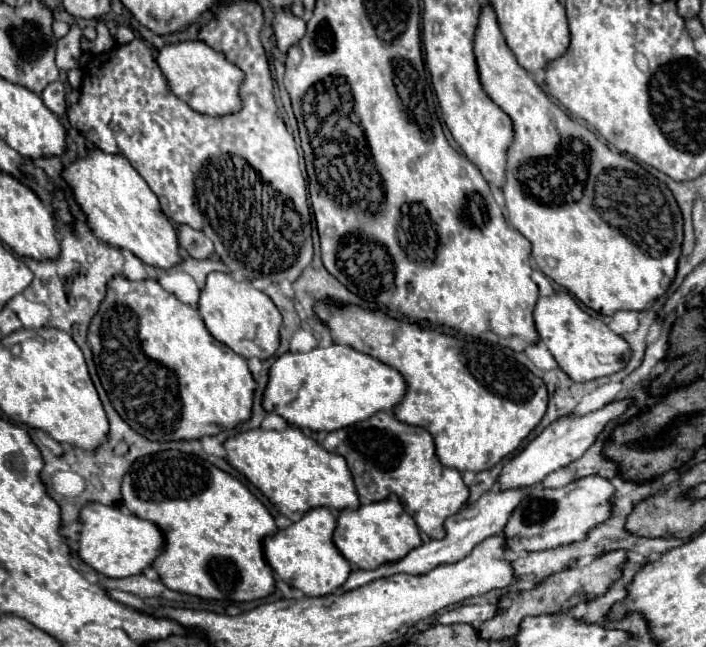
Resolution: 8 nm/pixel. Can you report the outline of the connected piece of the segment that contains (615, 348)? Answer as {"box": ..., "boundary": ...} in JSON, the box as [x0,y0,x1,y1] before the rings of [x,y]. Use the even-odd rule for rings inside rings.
{"box":[533,292,631,382],"boundary":[[[555,292],[551,296],[539,296],[533,312],[535,328],[539,338],[545,342],[553,358],[557,360],[559,368],[573,380],[573,382],[589,382],[601,376],[609,376],[619,372],[627,358],[631,358],[631,348],[627,342],[609,330],[609,326],[585,310],[577,306],[571,294]]]}

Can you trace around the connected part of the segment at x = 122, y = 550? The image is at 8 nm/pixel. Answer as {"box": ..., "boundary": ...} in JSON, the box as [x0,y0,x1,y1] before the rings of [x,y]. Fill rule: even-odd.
{"box":[79,502,163,578],"boundary":[[[89,502],[81,508],[79,522],[83,526],[79,534],[79,558],[103,576],[125,578],[141,574],[163,550],[163,536],[153,522],[141,520],[117,506]]]}

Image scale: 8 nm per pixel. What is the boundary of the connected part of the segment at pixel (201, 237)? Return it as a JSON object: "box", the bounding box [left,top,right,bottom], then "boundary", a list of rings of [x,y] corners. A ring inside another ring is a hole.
{"box":[179,226,213,260],"boundary":[[[191,226],[179,228],[179,246],[185,248],[195,260],[205,260],[213,254],[213,242],[201,230],[195,230]]]}

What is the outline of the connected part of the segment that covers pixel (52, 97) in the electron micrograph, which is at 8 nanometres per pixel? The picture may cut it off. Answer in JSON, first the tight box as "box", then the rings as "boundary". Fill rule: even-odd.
{"box":[41,82,67,116],"boundary":[[[51,82],[51,84],[41,92],[41,100],[43,100],[43,104],[45,104],[55,116],[63,116],[65,110],[67,110],[65,92],[63,92],[63,84],[61,84],[61,82]]]}

